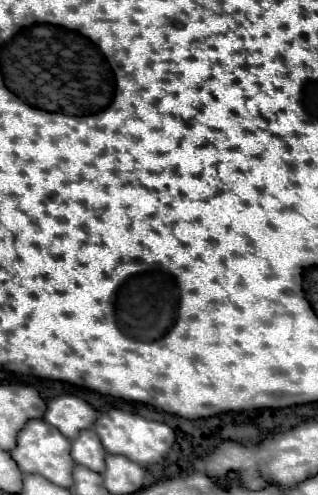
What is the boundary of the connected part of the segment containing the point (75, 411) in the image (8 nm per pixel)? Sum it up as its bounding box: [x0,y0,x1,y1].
[43,395,97,439]

